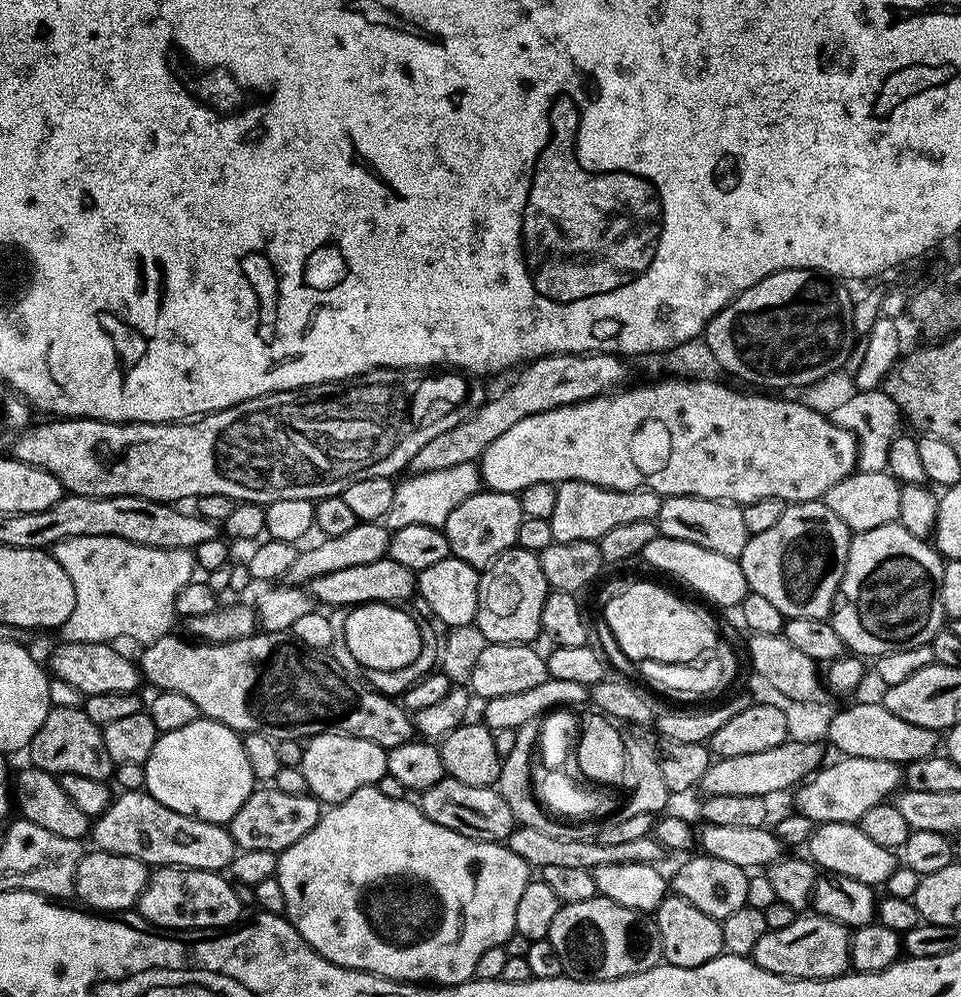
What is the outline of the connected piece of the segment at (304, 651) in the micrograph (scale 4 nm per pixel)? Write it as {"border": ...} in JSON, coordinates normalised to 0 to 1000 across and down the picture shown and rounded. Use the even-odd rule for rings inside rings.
{"border":[[[271,632],[261,638],[252,639],[249,642],[240,642],[237,645],[201,644],[199,641],[193,640],[194,642],[190,642],[189,639],[183,637],[184,636],[163,638],[160,645],[149,647],[147,654],[150,655],[144,658],[146,677],[153,685],[155,682],[155,684],[159,686],[159,691],[168,694],[194,696],[194,700],[198,700],[198,704],[202,704],[202,708],[206,708],[209,719],[217,722],[226,722],[228,726],[233,726],[236,730],[241,730],[243,733],[251,736],[271,734],[274,738],[281,738],[286,743],[315,743],[317,740],[324,740],[331,736],[360,736],[368,740],[381,740],[385,744],[389,744],[403,752],[410,748],[418,748],[430,741],[431,722],[419,705],[413,704],[407,698],[399,698],[396,694],[392,694],[390,690],[384,688],[382,685],[376,684],[376,686],[374,686],[374,681],[355,670],[344,656],[341,654],[332,654],[323,648],[314,648],[314,644],[307,642],[300,634],[279,634]]]}

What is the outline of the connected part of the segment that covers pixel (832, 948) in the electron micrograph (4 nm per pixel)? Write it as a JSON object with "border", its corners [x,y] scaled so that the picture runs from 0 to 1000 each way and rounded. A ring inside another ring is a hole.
{"border":[[[847,915],[835,917],[815,933],[799,933],[786,949],[783,962],[799,976],[820,982],[865,983],[883,974],[884,939],[884,933],[878,927]]]}

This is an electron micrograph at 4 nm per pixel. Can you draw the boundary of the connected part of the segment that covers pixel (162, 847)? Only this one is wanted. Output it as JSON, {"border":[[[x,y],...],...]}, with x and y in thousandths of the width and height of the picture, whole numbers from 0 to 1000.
{"border":[[[152,792],[126,793],[117,807],[99,819],[94,830],[94,843],[105,855],[118,855],[144,861],[155,869],[179,867],[183,871],[205,871],[232,876],[248,854],[243,841],[232,826],[204,822],[194,816],[169,808]]]}

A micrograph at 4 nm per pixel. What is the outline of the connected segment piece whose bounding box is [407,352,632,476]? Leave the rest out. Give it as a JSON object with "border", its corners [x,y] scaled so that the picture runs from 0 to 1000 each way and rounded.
{"border":[[[582,353],[571,357],[560,357],[544,370],[537,385],[516,398],[505,400],[495,412],[489,415],[472,431],[455,435],[448,443],[443,443],[431,459],[427,459],[424,472],[428,476],[447,475],[447,471],[464,471],[467,467],[495,465],[499,457],[515,443],[522,439],[531,427],[552,419],[552,415],[564,415],[568,411],[584,409],[590,405],[605,405],[619,397],[631,397],[634,393],[644,393],[655,384],[658,369],[652,360],[639,353]]]}

